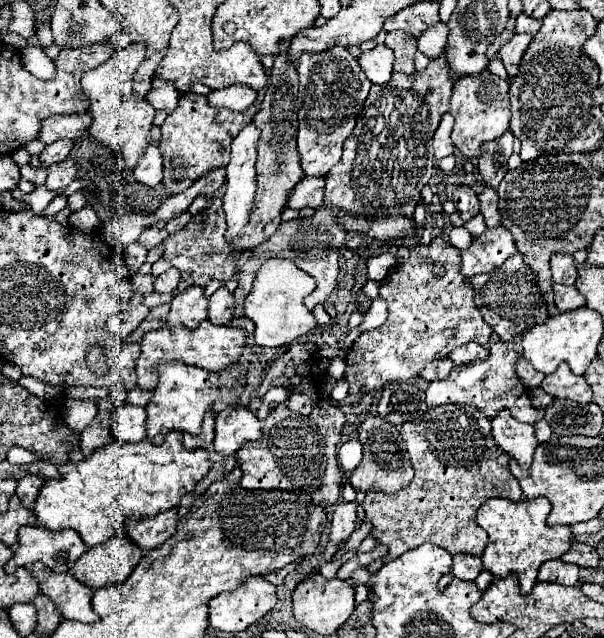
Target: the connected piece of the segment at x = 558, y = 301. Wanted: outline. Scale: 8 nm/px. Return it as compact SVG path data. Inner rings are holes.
M553 284L553 294L555 294L555 306L561 312L575 310L585 306L585 298L579 294L575 286L565 286L565 284Z

